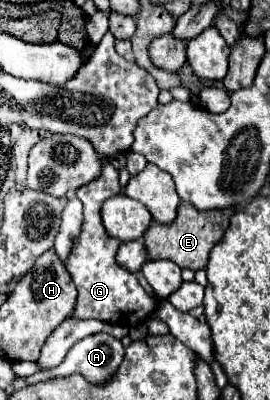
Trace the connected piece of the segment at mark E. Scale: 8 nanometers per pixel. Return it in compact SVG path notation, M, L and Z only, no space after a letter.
M180 203L178 215L172 223L160 225L160 223L152 221L150 227L146 229L146 233L142 235L148 259L170 259L178 267L192 269L192 271L206 269L208 253L222 239L232 213L234 213L234 209L218 209L218 211L210 211L210 213L198 213L192 205Z

